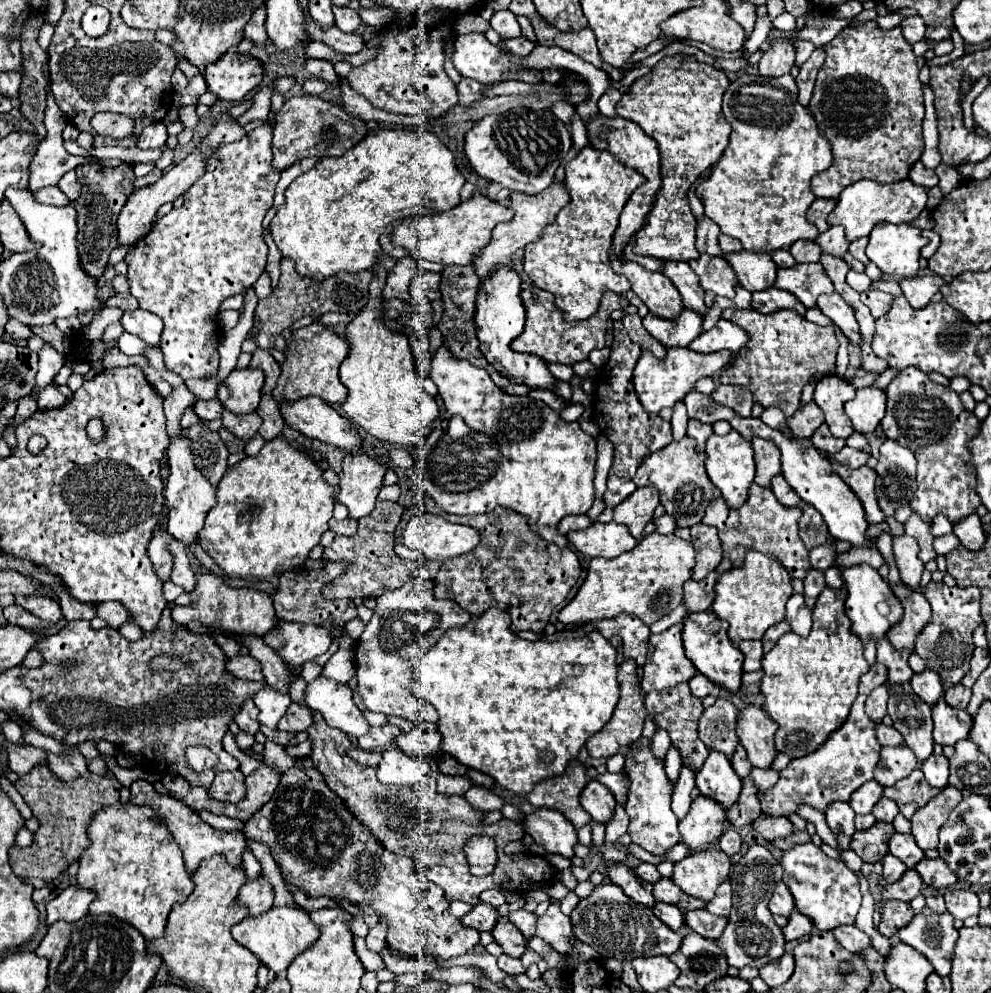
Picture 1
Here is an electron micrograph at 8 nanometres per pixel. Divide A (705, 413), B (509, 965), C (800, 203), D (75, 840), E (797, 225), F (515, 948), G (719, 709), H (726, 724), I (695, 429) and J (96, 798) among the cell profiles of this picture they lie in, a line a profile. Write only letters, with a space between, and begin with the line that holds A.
A
B
C E
D J
F
G H
I

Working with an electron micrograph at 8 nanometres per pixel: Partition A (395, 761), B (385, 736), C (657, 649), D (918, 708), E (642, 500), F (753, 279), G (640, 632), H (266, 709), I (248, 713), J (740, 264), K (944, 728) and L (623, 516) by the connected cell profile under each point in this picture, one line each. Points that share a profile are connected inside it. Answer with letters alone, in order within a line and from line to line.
A
B
C
D
E L
F J
G
H
I
K

